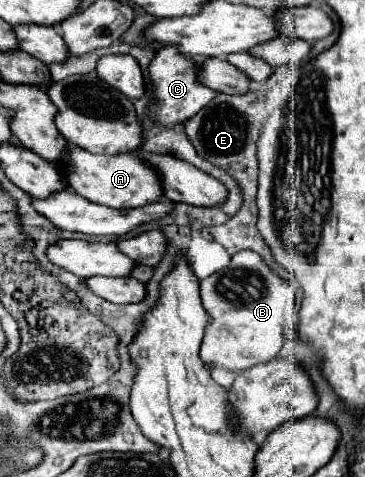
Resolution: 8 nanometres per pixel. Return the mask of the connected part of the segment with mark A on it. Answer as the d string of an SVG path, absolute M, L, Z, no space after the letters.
M72 148L68 156L68 164L62 168L66 172L64 178L68 180L68 186L76 194L102 206L138 208L138 206L146 206L146 204L162 200L160 174L154 168L148 168L144 160L136 160L136 156L132 154L108 156L108 154L92 154L82 148Z

